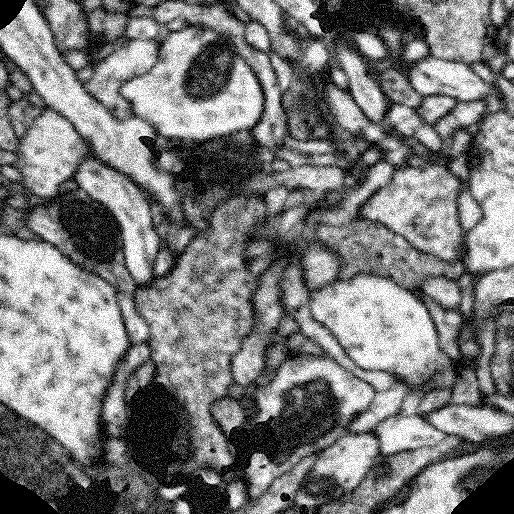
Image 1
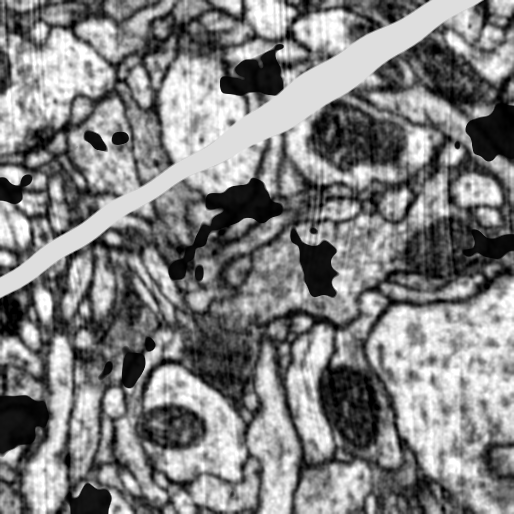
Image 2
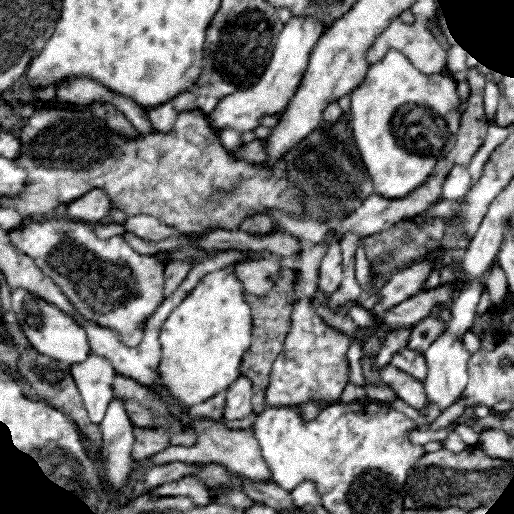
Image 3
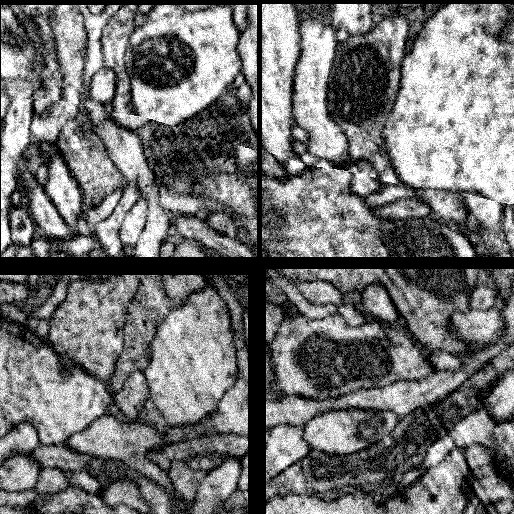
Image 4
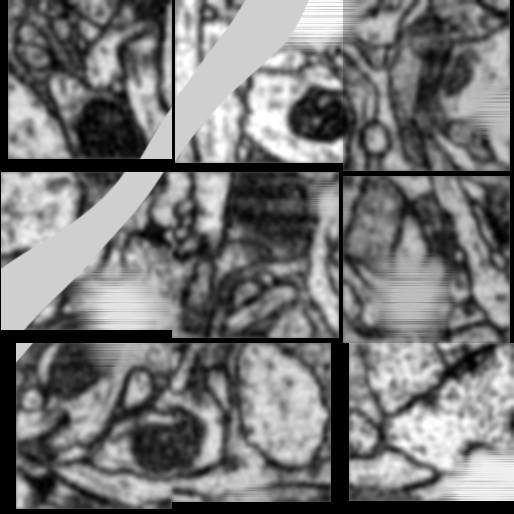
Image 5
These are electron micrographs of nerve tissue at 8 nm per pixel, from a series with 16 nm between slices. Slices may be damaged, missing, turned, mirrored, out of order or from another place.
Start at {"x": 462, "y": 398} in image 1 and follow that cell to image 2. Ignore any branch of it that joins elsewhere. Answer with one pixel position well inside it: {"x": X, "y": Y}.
{"x": 191, "y": 4}

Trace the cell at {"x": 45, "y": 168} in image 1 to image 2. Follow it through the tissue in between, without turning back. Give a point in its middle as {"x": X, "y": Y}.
{"x": 330, "y": 492}

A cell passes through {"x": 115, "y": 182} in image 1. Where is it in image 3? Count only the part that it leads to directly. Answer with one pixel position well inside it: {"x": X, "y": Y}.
{"x": 242, "y": 112}

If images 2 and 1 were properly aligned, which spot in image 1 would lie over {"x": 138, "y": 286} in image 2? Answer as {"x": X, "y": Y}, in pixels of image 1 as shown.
{"x": 325, "y": 145}

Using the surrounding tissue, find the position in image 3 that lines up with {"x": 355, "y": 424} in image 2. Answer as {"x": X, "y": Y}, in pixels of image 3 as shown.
{"x": 251, "y": 31}

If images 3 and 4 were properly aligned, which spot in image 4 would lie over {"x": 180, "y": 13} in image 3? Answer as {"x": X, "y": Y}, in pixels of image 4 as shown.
{"x": 430, "y": 90}

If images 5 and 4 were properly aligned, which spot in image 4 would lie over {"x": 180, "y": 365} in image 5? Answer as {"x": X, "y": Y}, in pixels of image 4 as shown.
{"x": 303, "y": 297}

